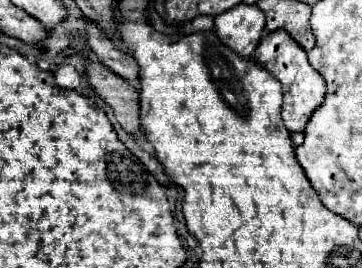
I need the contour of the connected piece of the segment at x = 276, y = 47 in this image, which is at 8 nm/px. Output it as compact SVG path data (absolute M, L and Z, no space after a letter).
M273 31L267 33L261 43L257 45L257 51L253 53L253 59L265 67L281 85L283 85L283 121L289 131L303 131L307 121L311 119L313 111L325 101L325 81L307 61L305 49L297 45L287 31Z

